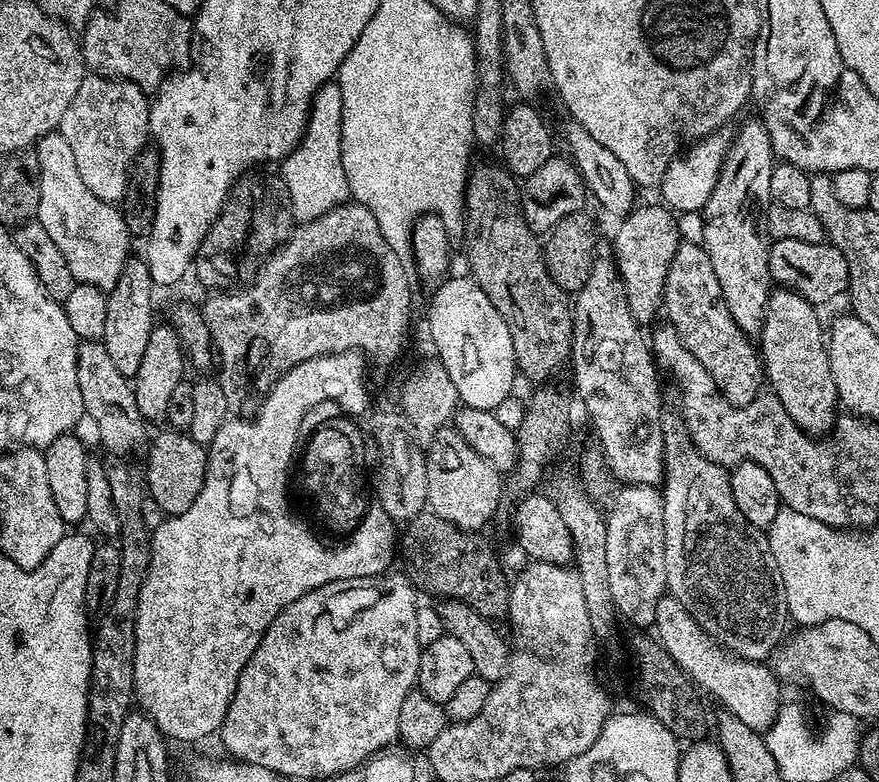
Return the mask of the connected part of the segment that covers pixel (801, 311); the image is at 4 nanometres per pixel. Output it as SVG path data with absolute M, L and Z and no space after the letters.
M777 287L770 294L764 326L758 337L758 351L764 362L764 375L771 395L782 402L786 414L794 418L794 422L808 436L823 438L832 431L838 415L838 386L834 386L834 374L830 374L830 358L826 343L825 325L820 325L820 316L817 309L806 298L802 298L791 288Z

